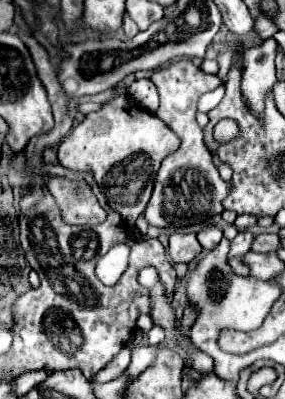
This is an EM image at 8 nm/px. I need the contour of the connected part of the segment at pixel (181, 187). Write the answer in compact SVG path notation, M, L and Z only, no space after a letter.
M181 59L167 67L155 69L151 73L151 81L157 85L161 95L161 105L155 115L161 117L161 121L165 121L165 125L177 133L181 147L161 163L155 177L153 195L143 217L153 227L189 227L203 223L223 211L223 199L231 191L231 181L221 179L213 163L213 155L203 143L203 129L195 121L197 99L203 93L219 87L221 79L201 71L201 67L193 65L191 59Z

